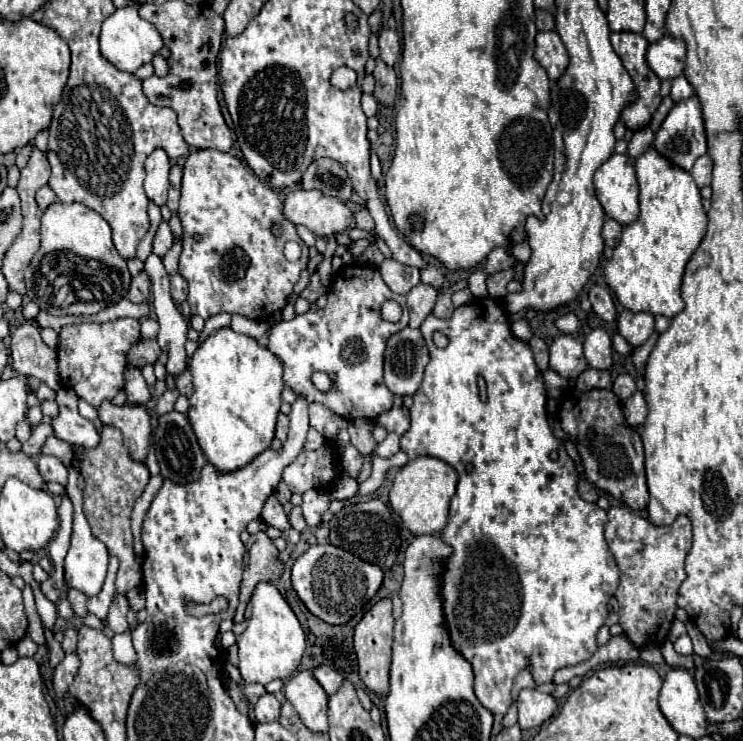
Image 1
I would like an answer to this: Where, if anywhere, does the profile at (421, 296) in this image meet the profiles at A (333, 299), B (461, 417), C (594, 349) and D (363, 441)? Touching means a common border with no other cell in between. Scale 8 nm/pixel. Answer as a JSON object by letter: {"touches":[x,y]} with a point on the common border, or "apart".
{"A":{"touches":[407,310]},"B":{"touches":[424,320]},"C":"apart","D":"apart"}

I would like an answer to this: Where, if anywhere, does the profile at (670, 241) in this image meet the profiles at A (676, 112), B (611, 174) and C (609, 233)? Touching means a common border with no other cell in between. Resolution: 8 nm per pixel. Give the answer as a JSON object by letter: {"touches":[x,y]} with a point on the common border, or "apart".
{"A":{"touches":[669,160]},"B":{"touches":[637,195]},"C":{"touches":[619,237]}}

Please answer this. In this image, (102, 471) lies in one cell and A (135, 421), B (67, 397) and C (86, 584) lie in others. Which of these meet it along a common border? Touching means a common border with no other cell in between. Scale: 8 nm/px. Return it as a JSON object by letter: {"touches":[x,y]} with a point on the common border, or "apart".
{"A":{"touches":[123,442]},"B":{"touches":[89,447]},"C":{"touches":[86,518]}}

